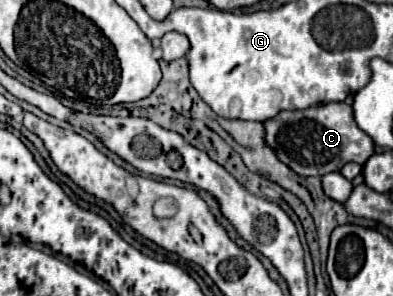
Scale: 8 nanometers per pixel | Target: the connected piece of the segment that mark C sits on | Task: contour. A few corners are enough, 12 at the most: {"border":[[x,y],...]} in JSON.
{"border":[[325,103],[265,121],[299,175],[365,165],[373,139],[353,107]]}

